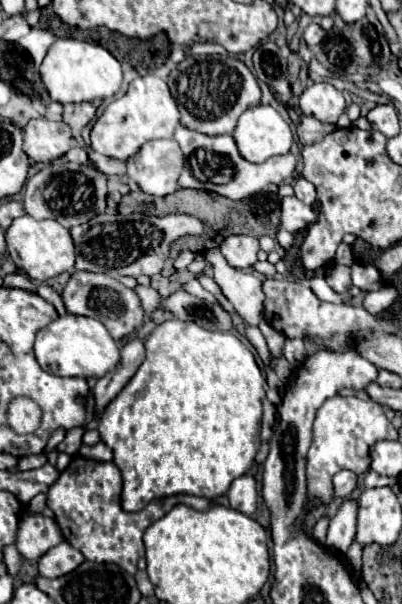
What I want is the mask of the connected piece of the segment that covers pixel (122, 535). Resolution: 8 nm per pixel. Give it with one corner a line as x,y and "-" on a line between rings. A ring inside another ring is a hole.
75,454
71,464
59,474
57,482
47,492
47,506
55,514
63,538
83,552
87,560
117,564
129,574
137,572
137,560
145,554
143,534
161,516
165,516
173,506
187,504
195,510
207,510
211,502
207,498
179,494
169,498
159,498
149,502
139,512
125,512
121,508
121,472
113,462
97,462

